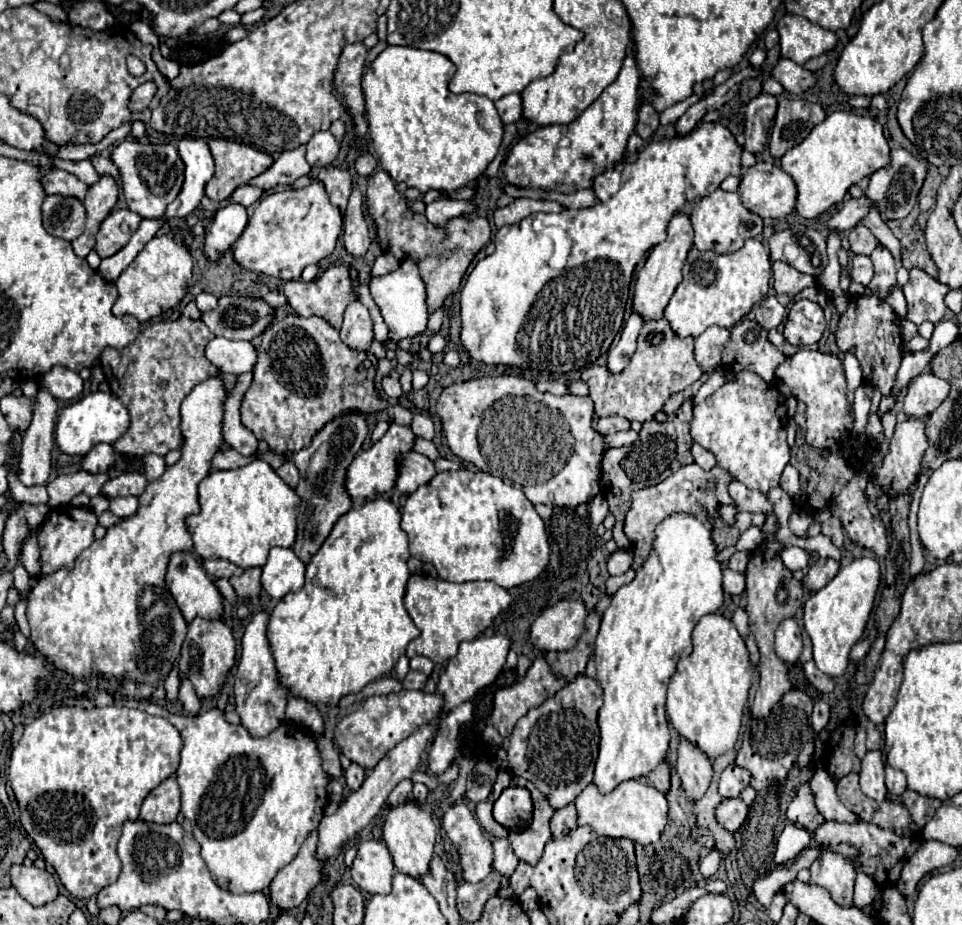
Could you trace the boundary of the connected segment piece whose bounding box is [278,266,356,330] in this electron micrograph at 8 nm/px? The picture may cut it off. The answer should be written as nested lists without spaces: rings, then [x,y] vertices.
[[[330,266],[326,272],[322,272],[316,280],[312,282],[298,282],[298,280],[292,280],[292,282],[280,282],[278,284],[278,290],[286,294],[286,300],[288,304],[300,314],[300,316],[318,316],[318,318],[324,318],[332,328],[340,330],[342,326],[342,316],[344,316],[344,310],[348,306],[348,302],[356,300],[356,296],[352,294],[352,278],[348,274],[348,268],[346,266]]]

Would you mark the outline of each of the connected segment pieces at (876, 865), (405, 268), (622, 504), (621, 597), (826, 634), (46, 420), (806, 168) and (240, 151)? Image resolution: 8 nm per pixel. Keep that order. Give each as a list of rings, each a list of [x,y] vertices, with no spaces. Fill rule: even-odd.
[[[858,820],[854,824],[848,824],[848,822],[824,822],[822,826],[816,828],[816,842],[820,846],[832,846],[832,844],[846,842],[846,844],[852,844],[852,846],[860,848],[860,856],[856,860],[852,860],[852,862],[854,862],[856,870],[862,870],[868,876],[872,876],[880,888],[896,886],[904,862],[920,846],[918,838],[914,838],[914,840],[906,838],[906,844],[904,844],[904,840],[900,836],[896,836],[894,832],[882,830],[882,828],[878,828],[878,826],[870,824],[870,822],[864,822],[864,820]]]
[[[404,260],[400,262],[400,268],[386,274],[386,276],[376,276],[370,282],[370,292],[374,302],[378,304],[382,318],[390,330],[390,338],[394,342],[400,342],[404,338],[414,338],[426,332],[428,326],[428,306],[426,306],[426,292],[424,292],[424,282],[420,278],[418,262],[416,260]]]
[[[686,402],[680,406],[678,412],[674,412],[672,416],[668,416],[664,422],[658,420],[650,420],[642,424],[640,436],[632,446],[626,448],[608,448],[604,452],[602,458],[602,496],[608,500],[610,512],[616,516],[616,524],[614,524],[614,540],[618,544],[618,548],[628,548],[630,542],[622,532],[624,526],[624,516],[630,508],[630,494],[634,490],[640,490],[644,486],[652,486],[658,484],[662,480],[666,480],[670,474],[674,474],[678,468],[682,468],[684,464],[692,464],[692,454],[690,454],[690,446],[692,446],[692,438],[690,438],[690,420],[692,420],[692,404]]]
[[[688,512],[670,514],[656,526],[650,554],[642,568],[636,572],[636,578],[614,594],[610,606],[602,616],[594,648],[598,670],[596,680],[604,690],[604,706],[598,712],[600,754],[594,770],[594,784],[598,786],[600,794],[610,794],[624,780],[646,776],[666,756],[670,742],[670,730],[664,710],[668,680],[676,670],[678,658],[692,652],[690,636],[700,618],[710,612],[718,612],[718,608],[724,604],[724,564],[720,564],[716,556],[718,550],[712,538],[712,530],[704,522]]]
[[[860,558],[840,568],[840,572],[816,594],[812,594],[804,604],[804,628],[814,646],[814,662],[818,670],[826,676],[842,676],[848,666],[850,648],[860,640],[870,610],[874,606],[874,596],[880,584],[880,566],[874,558]]]
[[[40,388],[34,400],[34,420],[22,442],[20,482],[24,486],[44,486],[50,476],[56,410],[56,398]]]
[[[832,112],[822,120],[804,142],[800,142],[788,156],[782,156],[780,160],[782,168],[794,178],[798,188],[798,200],[796,200],[796,212],[804,218],[816,218],[822,212],[826,212],[830,206],[842,202],[844,194],[852,184],[858,184],[862,178],[872,176],[876,170],[890,164],[890,146],[888,138],[884,134],[882,124],[872,116],[858,116],[854,112]]]
[[[214,138],[208,144],[216,162],[216,172],[204,190],[212,200],[224,200],[238,186],[244,186],[250,178],[262,174],[274,162],[270,154],[234,140]]]

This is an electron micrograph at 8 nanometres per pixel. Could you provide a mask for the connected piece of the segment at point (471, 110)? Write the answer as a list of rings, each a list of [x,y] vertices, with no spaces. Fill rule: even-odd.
[[[386,46],[384,52],[380,52],[380,56],[364,70],[362,88],[368,112],[368,134],[380,158],[380,166],[394,182],[406,182],[422,194],[428,190],[454,192],[474,182],[494,160],[502,144],[504,124],[494,102],[478,94],[452,94],[448,90],[448,80],[452,80],[454,72],[454,62],[444,54],[408,46]]]

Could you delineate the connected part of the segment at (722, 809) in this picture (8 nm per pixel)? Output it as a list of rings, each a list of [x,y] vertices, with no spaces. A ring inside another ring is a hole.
[[[726,798],[716,808],[716,820],[728,832],[736,832],[744,824],[746,816],[748,806],[742,802],[742,798]]]

